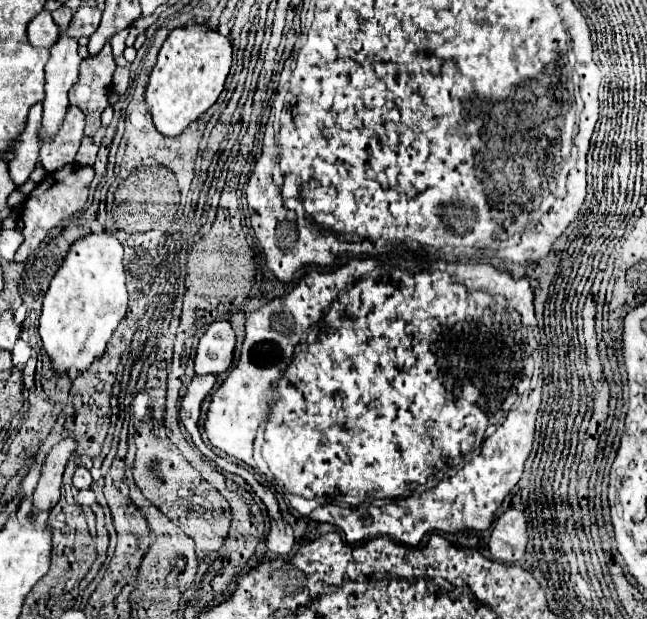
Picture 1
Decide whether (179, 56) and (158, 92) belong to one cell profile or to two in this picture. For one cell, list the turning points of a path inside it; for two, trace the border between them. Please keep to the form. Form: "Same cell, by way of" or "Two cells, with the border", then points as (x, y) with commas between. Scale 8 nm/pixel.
Same cell, by way of (165, 75)

